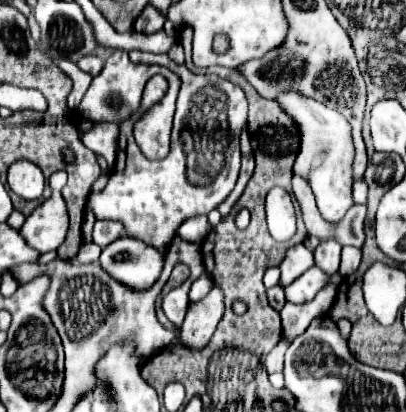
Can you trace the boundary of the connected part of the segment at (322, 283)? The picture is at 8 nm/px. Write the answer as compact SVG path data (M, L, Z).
M320 268L306 270L298 280L294 280L290 286L286 286L286 300L294 304L302 304L312 300L322 288L326 288L330 282L330 274L324 274Z

